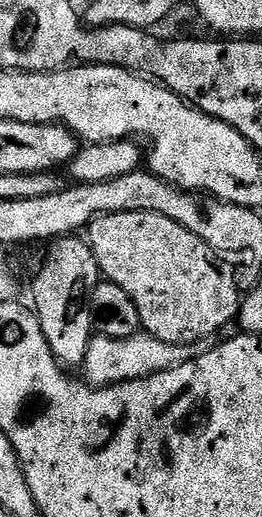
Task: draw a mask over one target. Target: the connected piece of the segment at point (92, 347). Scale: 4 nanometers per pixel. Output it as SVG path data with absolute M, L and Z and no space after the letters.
M144 332L127 338L108 338L106 334L98 333L89 342L83 367L83 373L85 373L83 378L88 385L94 388L150 378L152 374L167 372L179 364L191 361L192 358L198 358L211 352L214 345L213 338L192 342L190 346L180 346L179 344L167 344L167 340L159 340Z

